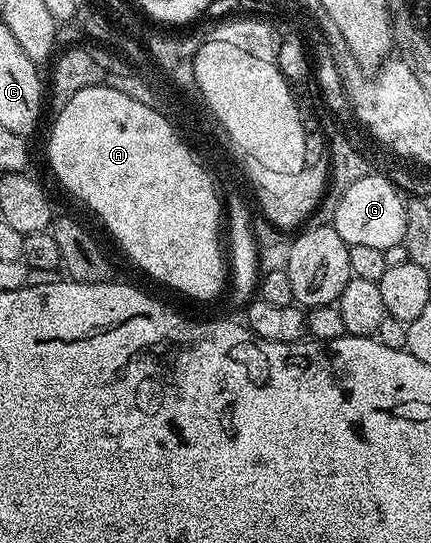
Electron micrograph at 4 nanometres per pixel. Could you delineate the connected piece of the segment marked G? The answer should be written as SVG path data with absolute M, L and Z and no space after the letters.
M378 171L370 172L364 179L356 179L338 198L334 212L334 230L347 245L387 249L401 245L406 240L406 201L394 190L394 185Z

